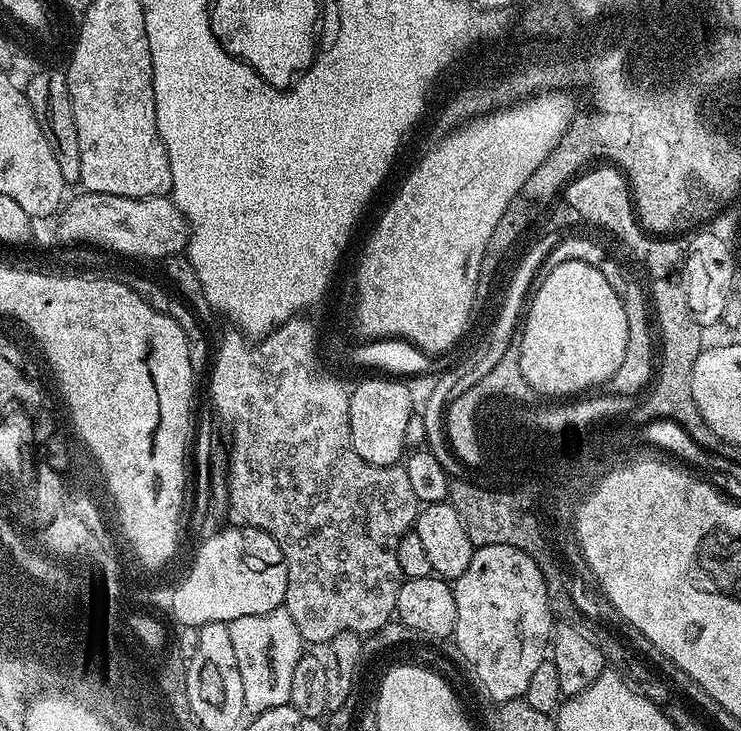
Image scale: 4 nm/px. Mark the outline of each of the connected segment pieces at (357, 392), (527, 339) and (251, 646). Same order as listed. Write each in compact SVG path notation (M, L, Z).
M378 379L382 380L364 380L351 389L348 398L350 438L354 450L358 450L358 458L374 466L399 465L406 452L406 425L412 413L410 392L399 379Z
M562 262L562 266L554 266L554 270L550 270L550 274L546 274L546 278L539 281L531 293L522 320L522 331L518 336L519 370L533 393L536 391L544 396L572 398L587 393L587 388L592 388L595 384L607 385L614 370L622 366L627 337L628 323L624 303L620 301L614 286L610 286L610 282L602 278L602 270L594 270L594 266L586 262Z
M283 606L266 614L243 616L228 624L231 645L242 676L244 707L249 713L259 714L288 703L290 682L294 679L294 666L305 651L305 641L300 639L294 618Z

